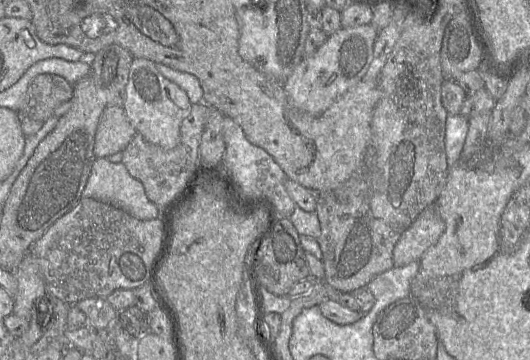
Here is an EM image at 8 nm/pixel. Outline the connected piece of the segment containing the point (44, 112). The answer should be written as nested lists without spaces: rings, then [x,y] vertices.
[[[42,73],[36,76],[28,86],[25,98],[17,111],[21,118],[27,117],[46,122],[55,110],[73,96],[73,85],[57,74]]]

